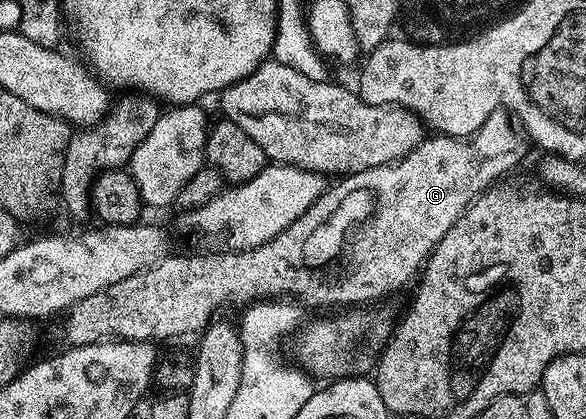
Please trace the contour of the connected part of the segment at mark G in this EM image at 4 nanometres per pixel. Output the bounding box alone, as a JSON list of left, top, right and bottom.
[64,111,527,346]

